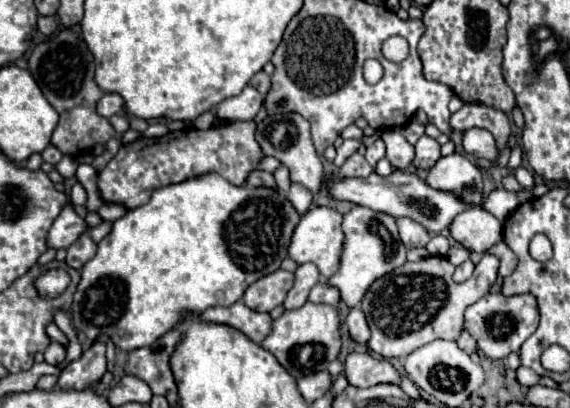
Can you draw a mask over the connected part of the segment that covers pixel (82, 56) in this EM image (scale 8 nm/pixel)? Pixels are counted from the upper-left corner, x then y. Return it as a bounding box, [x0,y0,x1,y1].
[28,28,116,156]

